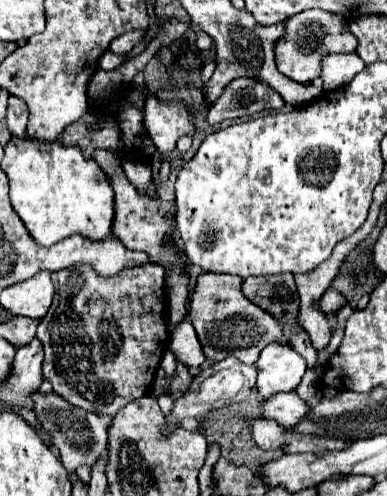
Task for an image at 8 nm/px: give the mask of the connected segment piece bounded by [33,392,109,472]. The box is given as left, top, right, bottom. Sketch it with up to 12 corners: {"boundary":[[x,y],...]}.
{"boundary":[[55,392],[35,414],[69,472],[105,454],[109,418]]}

